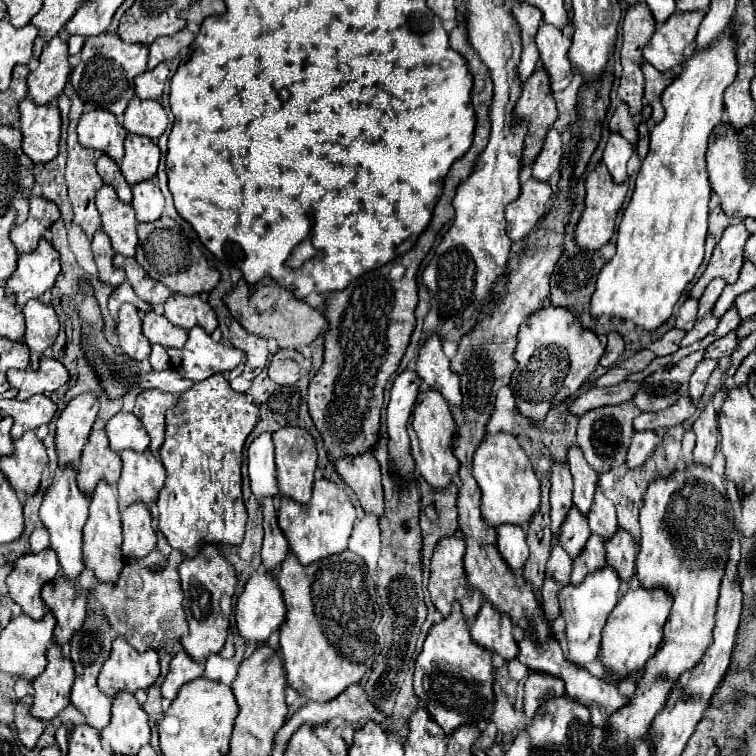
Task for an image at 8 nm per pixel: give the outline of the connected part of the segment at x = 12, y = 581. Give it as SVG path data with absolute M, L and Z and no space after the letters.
M45 549L41 553L27 553L21 555L15 563L13 563L13 571L7 577L7 585L9 585L9 597L19 603L23 607L23 613L29 615L31 619L41 619L45 615L45 603L41 599L41 589L45 583L49 583L51 579L57 577L59 571L59 561L55 559L55 551Z

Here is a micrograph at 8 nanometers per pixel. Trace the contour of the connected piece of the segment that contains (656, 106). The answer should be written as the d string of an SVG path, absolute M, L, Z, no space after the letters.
M643 63L643 75L645 75L645 103L653 107L653 121L659 123L663 119L663 105L661 105L661 93L673 83L673 73L659 73L649 63Z

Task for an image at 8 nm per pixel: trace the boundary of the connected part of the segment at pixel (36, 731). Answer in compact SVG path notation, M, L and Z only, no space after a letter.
M25 697L15 707L15 727L17 727L21 743L29 749L35 747L37 739L45 731L45 723L31 715L31 703L33 703L33 697Z

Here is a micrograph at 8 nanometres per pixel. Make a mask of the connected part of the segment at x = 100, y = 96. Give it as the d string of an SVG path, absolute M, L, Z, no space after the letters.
M101 33L97 37L89 37L81 49L81 61L73 67L71 83L75 93L83 103L93 105L95 109L111 111L113 115L121 115L127 109L127 103L135 97L133 79L147 71L147 55L149 47L143 43L125 43L117 33Z

